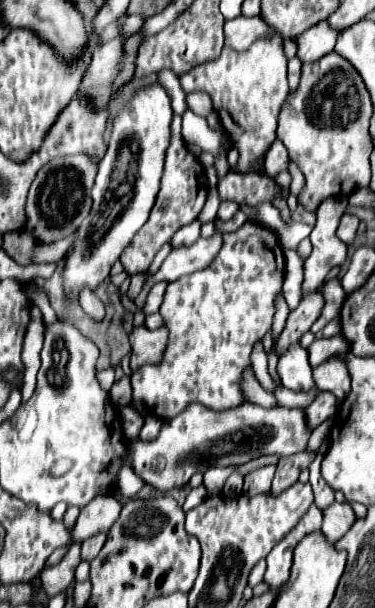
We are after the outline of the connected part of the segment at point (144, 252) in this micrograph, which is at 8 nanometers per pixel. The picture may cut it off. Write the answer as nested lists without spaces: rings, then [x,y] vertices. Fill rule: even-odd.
[[[174,114],[170,135],[170,147],[166,151],[166,165],[164,165],[164,185],[160,187],[158,199],[152,207],[152,213],[146,221],[146,225],[134,235],[134,239],[130,241],[130,245],[124,249],[124,253],[120,255],[122,265],[126,269],[126,273],[134,275],[140,271],[146,271],[152,263],[152,259],[156,257],[156,253],[160,251],[160,247],[170,241],[170,237],[174,235],[174,231],[178,231],[182,225],[188,225],[192,221],[198,219],[206,197],[208,197],[208,179],[206,179],[206,171],[202,167],[202,163],[198,161],[198,157],[194,157],[184,139],[182,139],[182,117]]]

